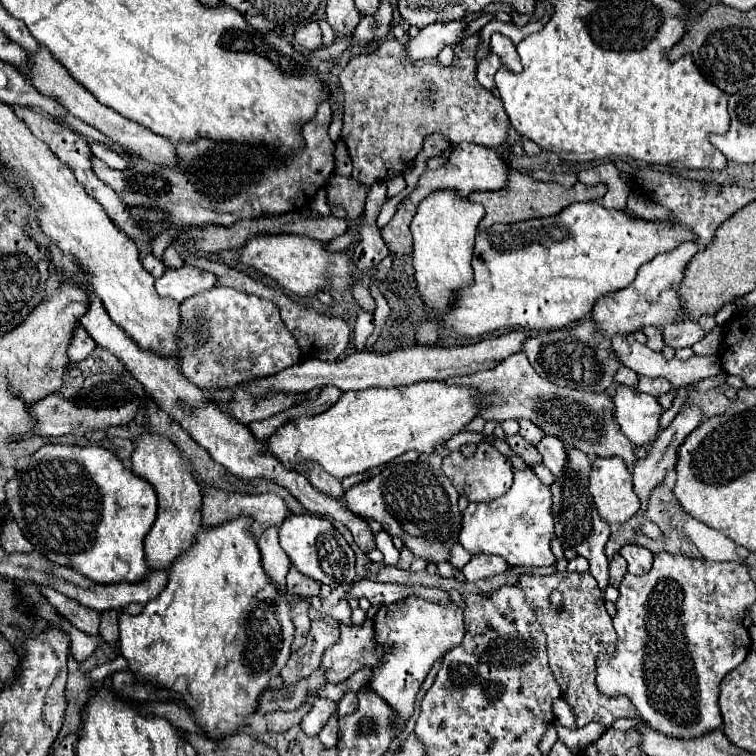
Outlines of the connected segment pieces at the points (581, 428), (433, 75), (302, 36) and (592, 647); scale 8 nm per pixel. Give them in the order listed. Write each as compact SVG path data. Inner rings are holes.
M523 353L507 357L507 361L499 363L499 367L489 371L479 371L469 377L447 379L447 383L455 385L477 385L485 393L483 409L479 417L483 419L529 419L537 427L541 427L547 435L559 437L565 445L579 447L589 455L597 457L621 457L627 465L635 463L633 445L621 433L621 427L615 423L615 407L611 403L611 391L603 391L601 395L583 393L569 387L559 387L535 373L531 363Z
M479 35L469 37L461 47L455 47L455 65L445 67L439 59L423 59L409 61L403 51L403 43L397 39L385 39L373 53L361 53L353 57L339 75L341 87L345 91L345 117L343 117L343 133L351 161L353 161L353 177L365 185L373 185L377 181L385 181L387 177L401 175L411 167L411 161L421 151L423 137L439 131L443 133L451 145L459 143L477 143L483 147L497 149L501 157L507 161L505 139L509 131L509 119L501 105L501 99L493 97L487 89L483 89L475 77L475 51L479 47Z
M315 21L307 23L305 27L301 27L301 29L295 33L295 41L297 41L303 49L307 49L307 51L319 49L319 47L321 47L321 39L323 39L323 35L321 35L321 29L319 29L319 25L317 25Z
M555 571L553 575L523 575L517 583L531 603L539 609L539 623L547 633L547 649L549 649L549 667L555 675L557 685L561 687L561 697L567 701L575 715L577 727L585 727L587 723L601 723L611 727L617 719L633 719L635 707L627 695L609 697L597 689L597 659L609 651L613 651L617 643L617 633L611 623L611 615L605 609L603 591L599 591L591 573L569 573ZM557 589L563 593L563 611L557 613L549 603L549 593Z

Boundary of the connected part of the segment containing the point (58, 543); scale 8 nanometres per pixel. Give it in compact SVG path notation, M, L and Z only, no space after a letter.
M45 445L41 447L39 451L35 451L31 455L31 461L25 469L17 471L15 477L7 483L7 503L11 507L11 513L17 521L17 525L21 527L25 539L35 547L35 551L39 551L45 559L49 559L51 563L55 565L63 565L63 567L69 567L89 579L93 579L95 583L103 583L103 585L109 585L109 583L139 583L147 577L149 573L149 567L147 567L147 561L145 561L145 547L143 547L143 541L145 541L145 535L149 533L153 521L155 521L155 515L157 515L157 493L153 489L153 485L149 485L143 477L135 475L133 471L129 471L111 451L103 449L103 447L77 447L77 445Z

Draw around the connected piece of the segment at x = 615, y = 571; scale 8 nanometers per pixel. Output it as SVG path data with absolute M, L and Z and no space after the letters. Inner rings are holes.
M617 553L617 555L609 561L609 584L617 587L617 585L621 583L621 579L623 579L625 573L627 573L627 561Z

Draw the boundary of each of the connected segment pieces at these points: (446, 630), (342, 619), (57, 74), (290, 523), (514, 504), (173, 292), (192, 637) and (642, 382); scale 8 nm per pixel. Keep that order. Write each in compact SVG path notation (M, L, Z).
M409 595L405 599L399 599L391 605L381 605L375 615L375 635L379 643L389 645L391 649L383 657L383 667L377 667L373 671L373 679L369 687L387 699L387 703L393 705L397 713L397 725L403 725L413 715L415 695L419 693L429 669L437 659L441 659L449 649L459 645L465 635L465 621L463 621L463 609L457 605L443 607L437 603L429 603L425 599L419 599L417 595Z
M343 599L329 609L329 615L331 615L337 623L341 623L341 625L349 625L349 623L351 623L351 607L349 607L349 603L343 601Z
M41 47L39 49L39 55L31 55L31 83L37 87L39 93L43 95L51 95L55 97L71 115L79 117L81 121L97 127L101 133L105 133L107 137L111 137L113 141L121 143L125 147L127 153L137 153L141 159L147 159L147 161L153 161L153 163L159 163L159 165L167 165L167 163L175 163L175 145L171 141L167 141L165 137L153 133L151 129L131 121L131 119L125 119L123 115L119 115L117 111L113 109L107 109L105 105L101 105L97 101L95 95L91 95L83 85L79 85L69 73L67 69L55 59L51 57L51 53Z
M303 513L303 515L289 515L283 525L279 527L279 543L281 549L291 559L293 567L303 575L315 579L317 583L325 583L329 587L337 585L351 585L355 581L355 557L343 535L331 525L329 519Z
M513 469L511 489L491 503L469 503L463 511L459 543L471 555L487 553L503 557L511 567L547 567L555 563L549 539L553 539L551 491L531 469Z
M197 267L167 269L163 277L155 281L157 293L161 297L171 297L177 303L183 303L187 297L193 297L211 287L215 287L215 277L209 271L199 271Z
M243 515L207 529L199 529L199 533L195 535L193 545L183 551L183 555L179 555L173 565L169 567L169 583L167 587L159 593L159 597L155 597L151 603L145 605L145 609L137 615L137 617L129 617L127 613L121 613L119 617L119 629L121 629L121 639L119 639L119 653L129 661L129 669L133 673L137 673L137 677L149 679L149 681L159 681L163 687L171 689L177 695L183 695L183 703L199 715L199 723L203 723L203 731L207 731L209 737L227 737L237 733L239 727L243 727L243 719L247 715L251 715L255 711L255 699L259 697L259 691L263 691L263 687L269 685L269 679L273 675L279 675L281 667L287 663L289 655L291 655L291 645L293 645L293 633L295 633L295 625L291 621L291 609L293 603L287 599L285 593L281 593L281 589L271 581L271 577L265 573L263 565L261 565L261 551L257 547L257 541L251 533L251 523L253 519Z
M639 377L639 385L637 385L639 391L643 393L651 393L653 397L661 397L665 393L671 391L671 383L663 377L657 377L657 379L647 379L647 377Z

